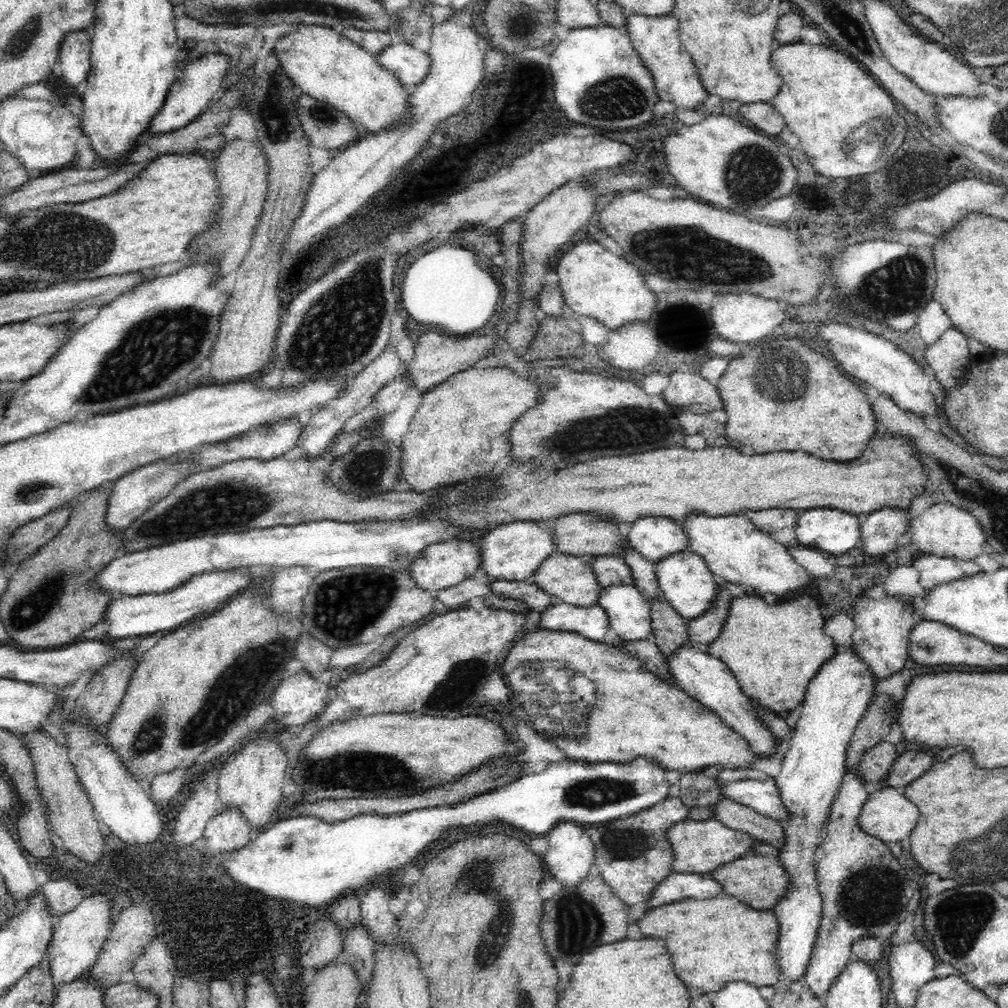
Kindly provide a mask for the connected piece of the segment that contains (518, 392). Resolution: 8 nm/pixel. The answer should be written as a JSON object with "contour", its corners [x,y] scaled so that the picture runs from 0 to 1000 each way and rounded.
{"contour":[[[505,363],[468,364],[445,373],[423,389],[409,414],[405,429],[398,435],[394,476],[398,476],[401,485],[420,489],[471,476],[491,468],[504,455],[500,446],[505,446],[505,440],[500,440],[500,437],[506,423],[518,409],[527,404],[524,401],[532,401],[532,397],[535,396],[535,389],[533,385],[528,385],[528,381],[529,377],[514,372]]]}

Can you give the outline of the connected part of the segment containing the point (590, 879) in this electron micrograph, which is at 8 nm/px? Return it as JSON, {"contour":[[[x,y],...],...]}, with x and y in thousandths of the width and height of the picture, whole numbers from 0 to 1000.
{"contour":[[[556,814],[543,826],[545,841],[540,847],[540,857],[543,857],[545,869],[550,870],[558,882],[548,893],[539,895],[539,911],[536,914],[536,925],[540,938],[552,951],[560,951],[568,957],[575,954],[576,949],[597,937],[607,937],[621,932],[621,918],[623,917],[622,898],[607,884],[597,870],[588,865],[590,839],[581,826],[581,819],[576,815]]]}

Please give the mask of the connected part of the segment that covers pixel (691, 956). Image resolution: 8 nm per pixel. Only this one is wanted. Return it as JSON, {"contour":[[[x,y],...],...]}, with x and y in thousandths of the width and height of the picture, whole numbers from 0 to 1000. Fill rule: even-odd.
{"contour":[[[718,884],[708,892],[671,893],[652,898],[644,902],[632,917],[638,931],[655,932],[661,937],[673,970],[688,985],[712,984],[726,972],[736,972],[751,979],[772,974],[769,941],[774,918],[766,903],[750,903]]]}

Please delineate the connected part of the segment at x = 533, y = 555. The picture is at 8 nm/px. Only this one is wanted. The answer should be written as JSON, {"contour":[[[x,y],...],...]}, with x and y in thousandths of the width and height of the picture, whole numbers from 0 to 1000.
{"contour":[[[516,516],[485,524],[478,539],[478,562],[480,568],[487,569],[491,575],[526,575],[534,567],[535,562],[546,551],[552,549],[552,532],[550,519],[546,516]]]}

